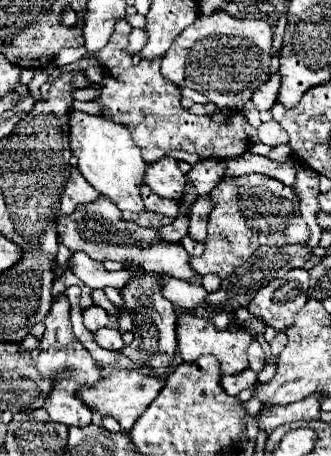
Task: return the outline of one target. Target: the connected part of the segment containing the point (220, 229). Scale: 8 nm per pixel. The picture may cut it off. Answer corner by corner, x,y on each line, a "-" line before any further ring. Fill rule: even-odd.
265,174
223,178
209,196
211,214
205,252
199,258
191,258
191,268
199,276
217,274
219,278
227,278
235,268
247,262
259,246
289,246
309,240
309,226
299,212
299,198
291,188
279,184
279,180

